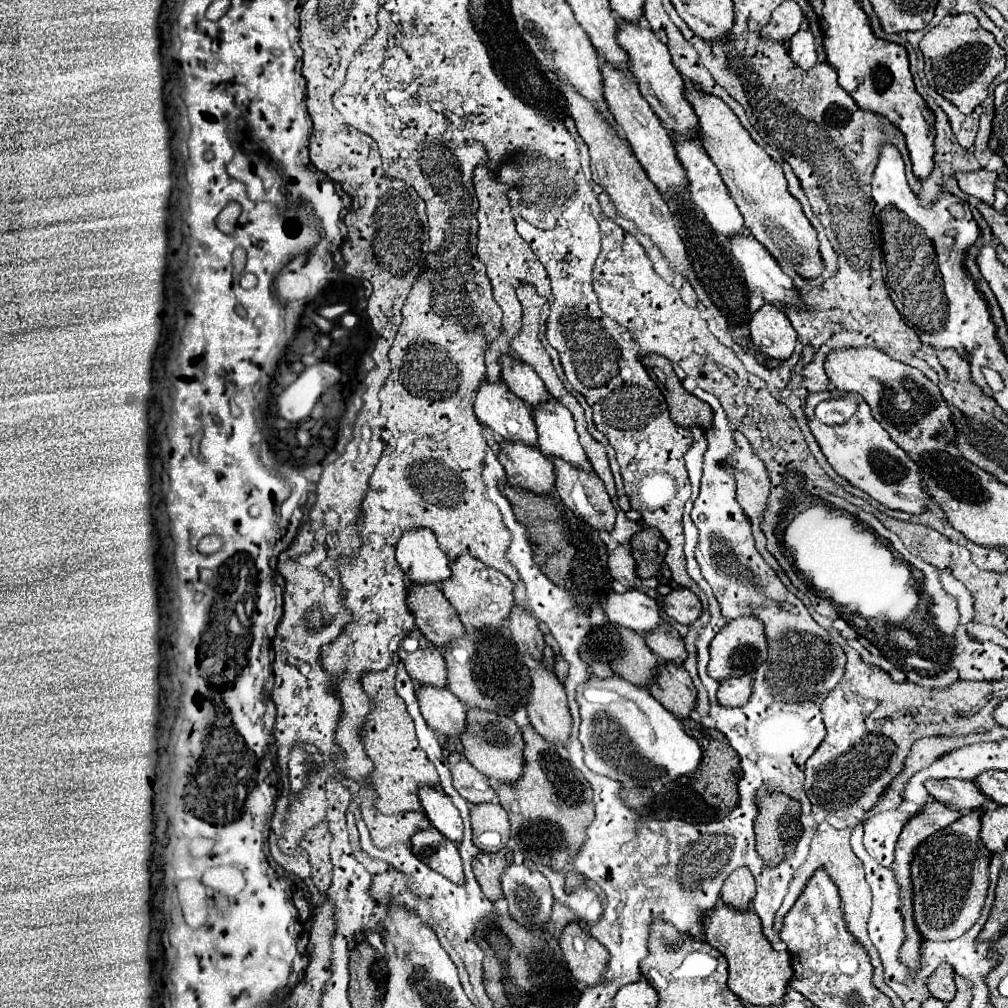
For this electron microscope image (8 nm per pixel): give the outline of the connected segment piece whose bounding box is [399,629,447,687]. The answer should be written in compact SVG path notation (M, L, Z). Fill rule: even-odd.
M413 629L409 633L419 641L419 647L413 653L407 653L403 647L399 647L399 657L405 663L407 673L423 685L439 685L445 687L445 663L441 651L425 639L425 635L419 629Z

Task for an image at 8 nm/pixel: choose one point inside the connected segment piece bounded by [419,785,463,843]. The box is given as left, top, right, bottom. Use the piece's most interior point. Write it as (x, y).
(440, 811)

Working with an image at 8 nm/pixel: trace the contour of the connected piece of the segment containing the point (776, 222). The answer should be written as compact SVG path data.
M685 85L685 97L691 103L697 119L699 119L699 139L715 167L731 199L745 221L745 227L751 235L765 245L765 249L775 257L779 267L787 271L787 275L799 277L817 277L823 271L817 233L801 211L799 201L787 191L787 181L779 163L775 163L765 149L761 149L751 135L743 129L737 115L715 95L703 93L697 85Z

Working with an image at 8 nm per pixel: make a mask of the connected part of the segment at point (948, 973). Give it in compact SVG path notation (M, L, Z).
M941 963L933 975L927 979L927 989L929 993L935 997L935 999L941 999L941 1001L949 1001L955 997L955 971L953 967L949 967L947 963Z

